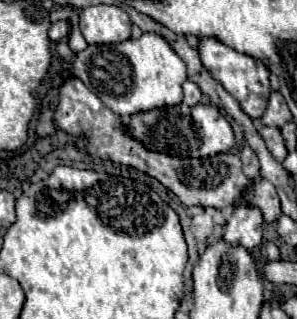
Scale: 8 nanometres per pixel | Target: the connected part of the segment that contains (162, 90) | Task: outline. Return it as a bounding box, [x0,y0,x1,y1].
[73,32,187,118]

